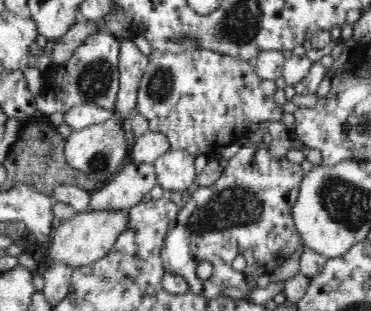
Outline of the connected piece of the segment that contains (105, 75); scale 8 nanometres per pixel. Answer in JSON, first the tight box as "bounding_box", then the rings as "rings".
{"bounding_box":[35,31,121,116],"rings":[[[97,31],[77,45],[71,56],[62,64],[53,64],[46,74],[46,83],[40,95],[35,97],[37,110],[50,116],[52,113],[66,113],[76,105],[96,105],[102,109],[114,109],[119,90],[119,49],[121,42],[112,33]]]}

